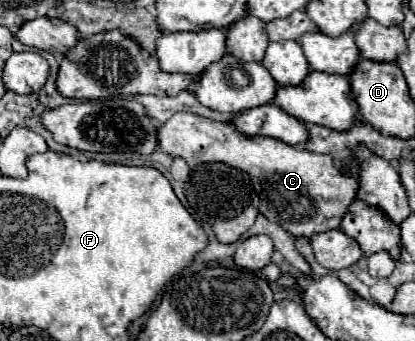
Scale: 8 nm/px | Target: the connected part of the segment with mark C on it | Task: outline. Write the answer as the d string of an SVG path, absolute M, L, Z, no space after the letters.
M176 113L158 131L160 149L184 159L190 167L198 163L226 163L250 175L250 183L260 197L260 213L278 223L294 237L312 237L316 233L340 229L350 203L358 195L358 179L338 169L330 155L310 153L286 145L272 137L244 135L232 123L218 123L194 113Z

